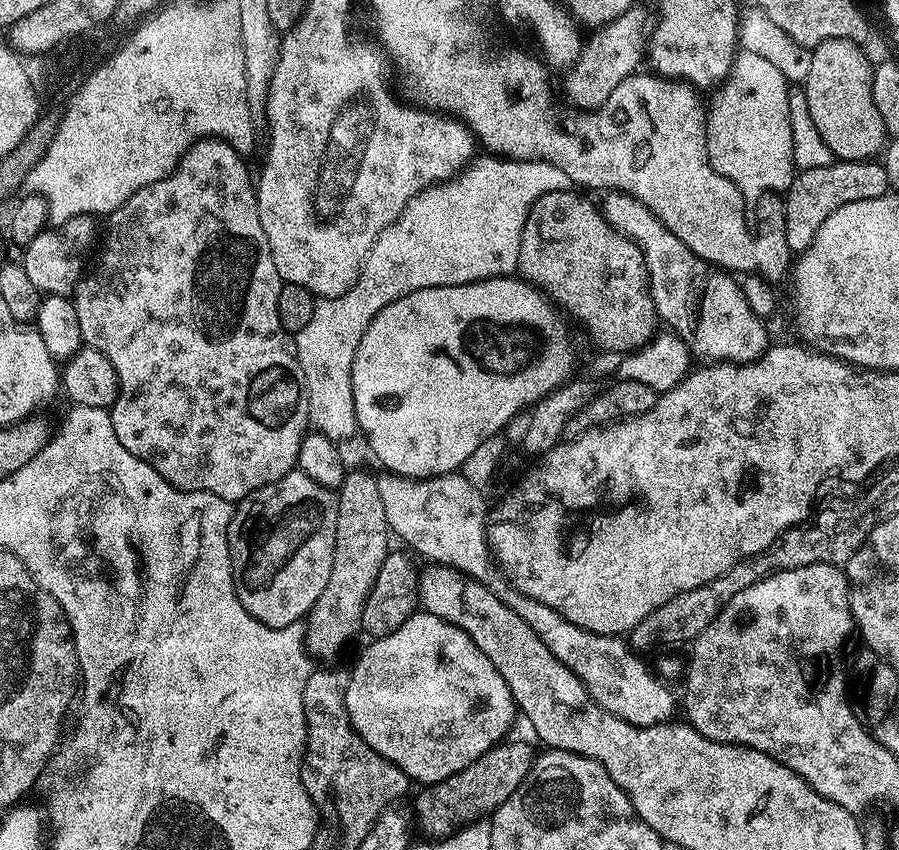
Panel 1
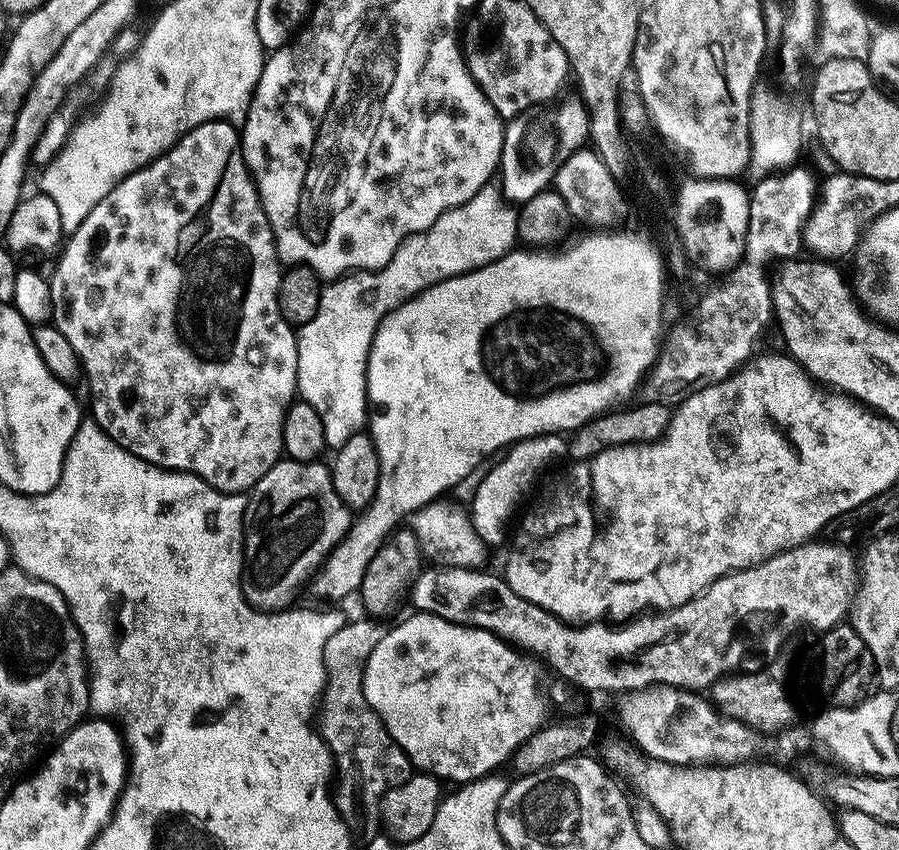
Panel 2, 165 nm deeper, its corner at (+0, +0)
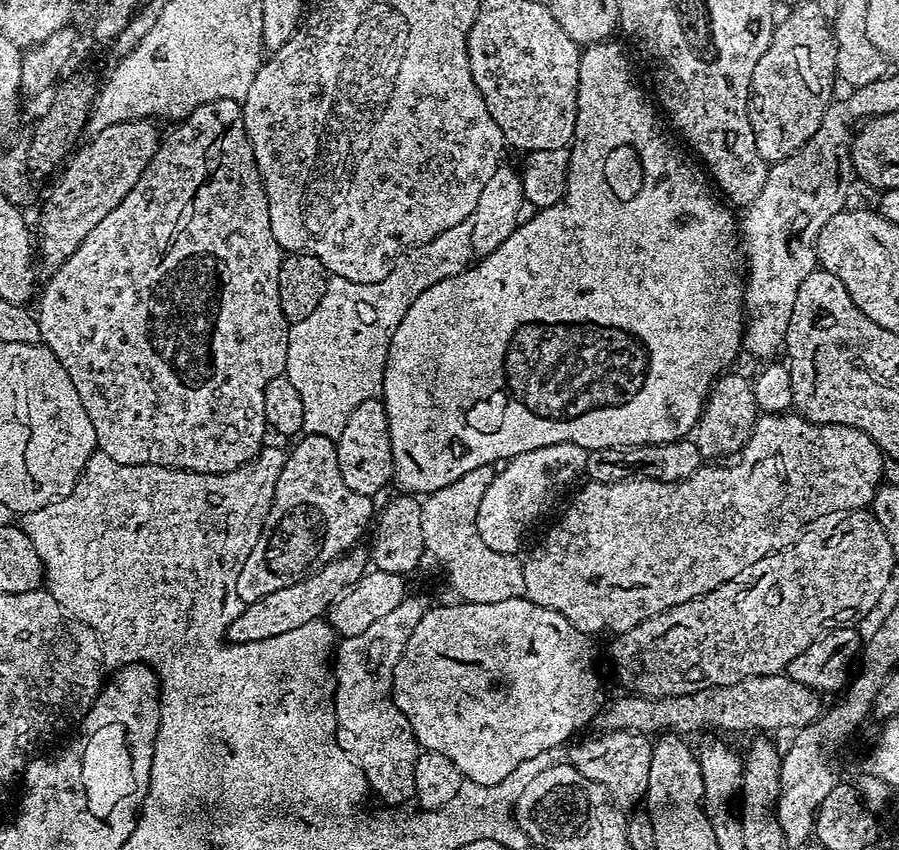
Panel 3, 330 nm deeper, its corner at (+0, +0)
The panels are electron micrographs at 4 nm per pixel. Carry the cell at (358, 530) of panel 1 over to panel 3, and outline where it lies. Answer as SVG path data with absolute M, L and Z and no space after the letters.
M383 399L367 400L346 418L346 426L336 441L338 470L342 470L342 482L363 496L375 497L379 488L392 480L392 447L390 430Z

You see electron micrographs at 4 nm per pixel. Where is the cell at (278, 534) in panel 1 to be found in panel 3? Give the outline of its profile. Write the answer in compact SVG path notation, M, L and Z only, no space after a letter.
M304 434L296 442L292 453L289 451L284 457L282 474L278 474L272 505L266 514L262 530L258 534L258 542L254 542L254 550L250 550L238 574L236 589L241 605L258 602L258 598L266 598L266 594L270 594L273 590L294 586L294 582L302 582L302 578L313 576L322 566L326 566L332 560L337 560L351 548L357 547L363 541L360 540L363 536L365 539L373 523L373 497L358 494L350 490L346 482L342 482L342 470L338 470L336 457L336 441L325 436Z

